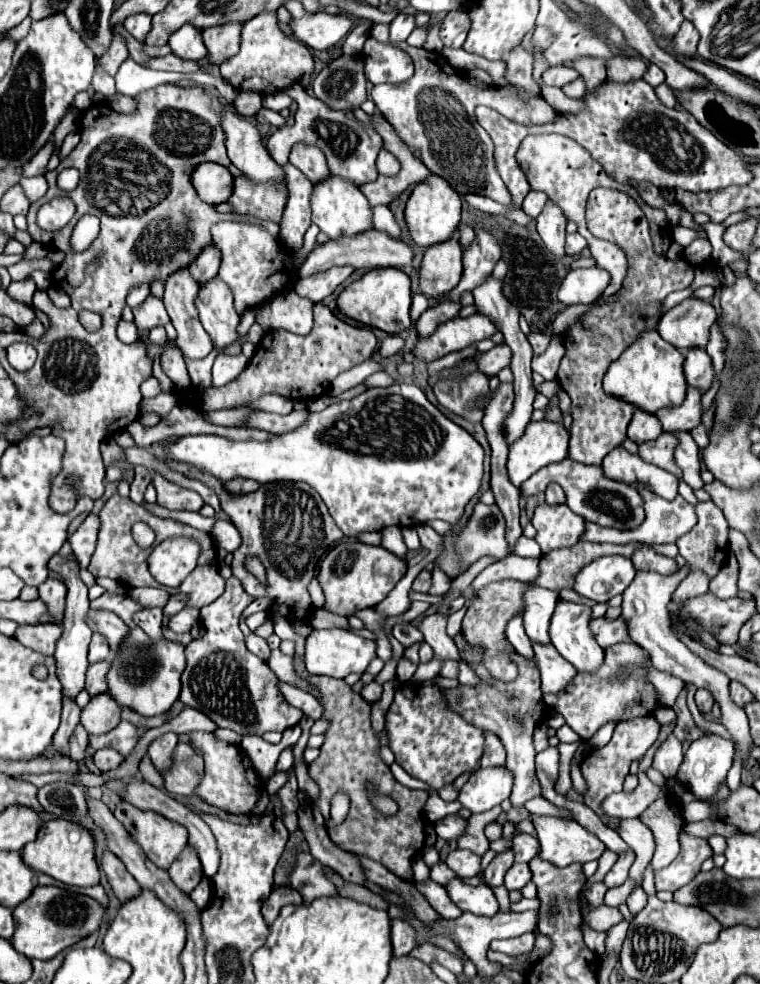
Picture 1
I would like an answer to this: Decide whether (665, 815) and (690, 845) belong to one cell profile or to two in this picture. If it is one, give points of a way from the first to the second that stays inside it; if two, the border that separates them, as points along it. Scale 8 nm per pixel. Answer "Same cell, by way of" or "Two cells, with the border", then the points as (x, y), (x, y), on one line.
Two cells, with the border (654, 871), (660, 870), (661, 868), (666, 868), (679, 855), (679, 832), (683, 828)

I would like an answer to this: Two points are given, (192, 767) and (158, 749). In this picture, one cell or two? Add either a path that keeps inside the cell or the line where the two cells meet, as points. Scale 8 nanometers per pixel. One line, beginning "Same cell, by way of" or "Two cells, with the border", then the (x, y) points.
Two cells, with the border (160, 772), (166, 770), (166, 767), (170, 766), (170, 763), (172, 762), (174, 747), (178, 743)

